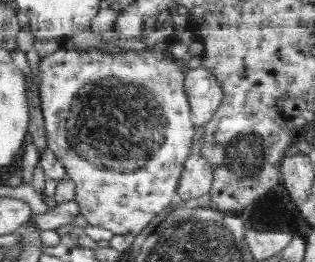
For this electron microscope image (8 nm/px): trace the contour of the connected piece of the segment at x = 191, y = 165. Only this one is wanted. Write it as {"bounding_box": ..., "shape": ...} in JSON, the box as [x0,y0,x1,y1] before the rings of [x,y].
{"bounding_box":[176,153,212,200],"shape":[[[199,153],[190,154],[185,160],[176,195],[182,200],[203,197],[210,190],[212,181],[210,163]]]}

